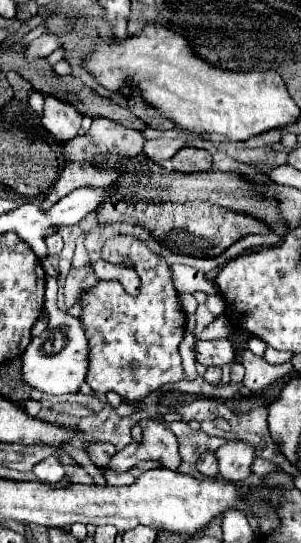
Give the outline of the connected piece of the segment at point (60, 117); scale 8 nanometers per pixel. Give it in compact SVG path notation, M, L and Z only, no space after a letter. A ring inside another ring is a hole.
M45 97L45 111L41 125L45 133L49 133L57 143L73 139L81 127L81 115L73 109L73 105L65 105L55 97Z

